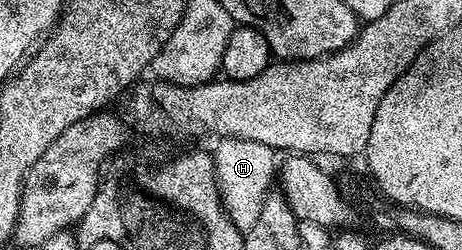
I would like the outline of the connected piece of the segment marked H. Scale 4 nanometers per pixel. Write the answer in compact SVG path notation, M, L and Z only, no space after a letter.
M222 138L216 145L218 145L216 150L213 150L215 178L218 181L223 207L233 220L234 226L246 233L256 224L264 208L264 201L274 185L277 174L277 152L267 144L240 138Z

